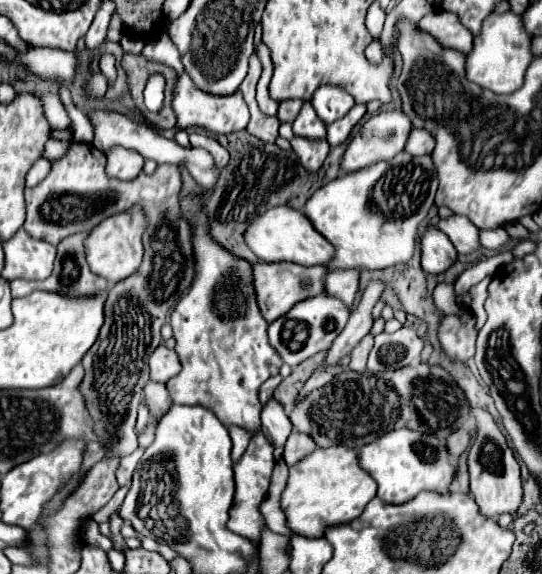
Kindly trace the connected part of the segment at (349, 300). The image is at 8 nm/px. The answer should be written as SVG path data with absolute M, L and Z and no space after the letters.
M348 269L348 271L332 271L326 275L324 287L326 287L326 295L340 299L344 305L352 305L354 297L358 293L358 271L356 269Z

